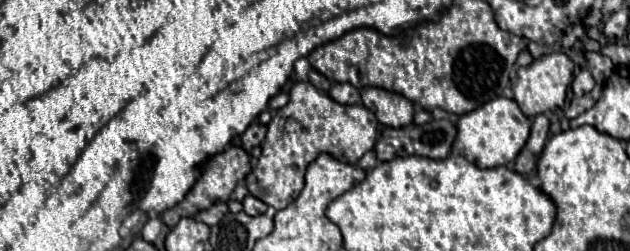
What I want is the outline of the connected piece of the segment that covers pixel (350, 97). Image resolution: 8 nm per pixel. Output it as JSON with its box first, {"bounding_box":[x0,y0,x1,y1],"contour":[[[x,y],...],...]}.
{"bounding_box":[328,84,360,104],"contour":[[[332,84],[328,90],[330,98],[336,100],[338,104],[360,104],[360,90],[354,88],[352,84]]]}

